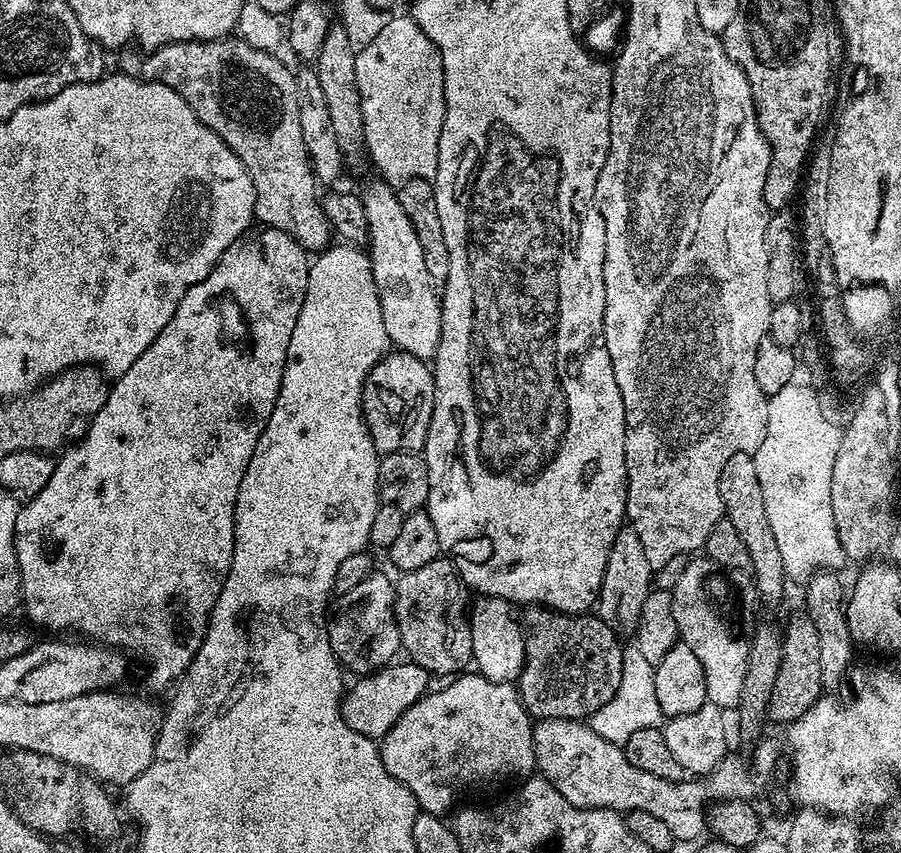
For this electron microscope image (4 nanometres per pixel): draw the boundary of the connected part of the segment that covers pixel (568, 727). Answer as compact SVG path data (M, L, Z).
M536 720L532 729L537 769L563 798L580 808L604 805L604 800L596 800L600 784L604 784L604 792L608 792L608 796L616 796L616 792L620 792L620 764L630 764L630 758L626 758L619 743L608 748L611 741L604 744L606 738L596 740L599 734L592 736L594 731L579 720Z

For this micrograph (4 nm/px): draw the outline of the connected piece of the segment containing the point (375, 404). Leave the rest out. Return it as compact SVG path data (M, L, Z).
M399 350L381 359L367 376L363 390L364 422L377 453L423 451L433 402L433 374L425 361Z

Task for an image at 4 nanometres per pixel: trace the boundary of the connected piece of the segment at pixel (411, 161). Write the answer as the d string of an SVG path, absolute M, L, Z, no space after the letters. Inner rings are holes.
M392 14L387 25L375 35L371 43L368 43L366 50L356 54L354 74L358 82L358 94L360 95L360 105L362 106L364 148L367 154L369 152L372 155L373 162L376 163L377 168L380 170L379 175L393 186L410 182L411 179L435 181L436 171L438 170L438 138L442 134L442 122L444 121L444 67L442 66L440 51L436 49L434 42L430 38L426 38L424 31L412 21L411 15L397 16L397 14Z

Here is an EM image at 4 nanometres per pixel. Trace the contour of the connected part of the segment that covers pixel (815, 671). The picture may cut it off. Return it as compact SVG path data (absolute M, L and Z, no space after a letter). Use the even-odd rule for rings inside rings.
M799 610L794 618L786 621L782 628L781 665L774 678L773 693L770 694L767 719L773 724L787 726L797 720L822 695L820 687L826 684L822 670L823 646L820 644L821 631L815 619L811 620L806 611Z

